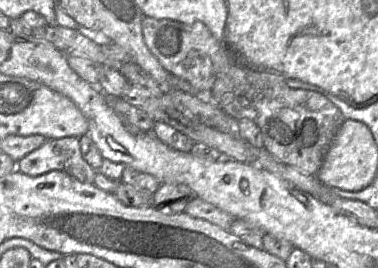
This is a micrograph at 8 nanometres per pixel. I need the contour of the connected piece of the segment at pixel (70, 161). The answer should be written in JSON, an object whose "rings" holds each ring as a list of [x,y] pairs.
{"rings":[[[75,136],[47,139],[39,148],[18,160],[16,169],[32,177],[60,170],[83,183],[92,183],[97,173],[83,158],[79,138]]]}

